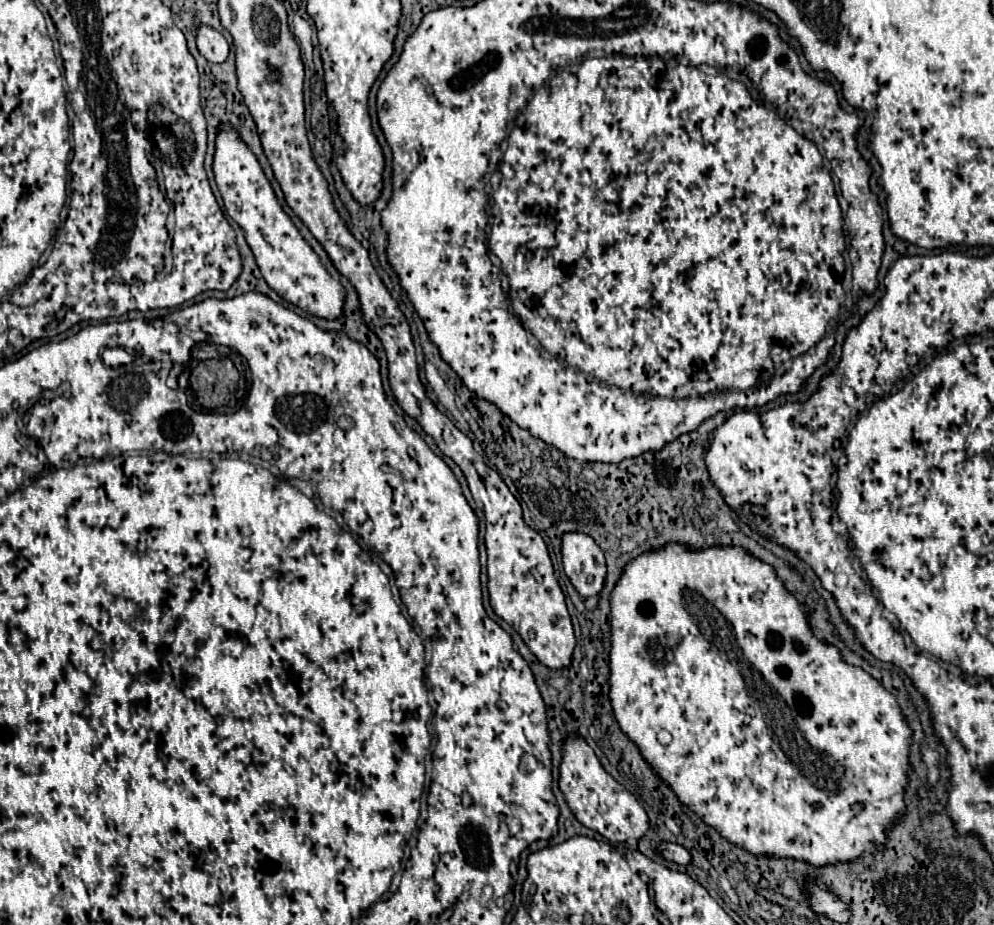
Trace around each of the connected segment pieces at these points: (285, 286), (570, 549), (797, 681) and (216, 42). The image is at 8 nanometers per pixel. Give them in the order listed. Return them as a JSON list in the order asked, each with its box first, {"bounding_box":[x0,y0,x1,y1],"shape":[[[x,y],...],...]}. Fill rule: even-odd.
[{"bounding_box":[213,125,345,319],"shape":[[[221,125],[221,133],[217,135],[217,151],[213,161],[215,183],[221,191],[225,209],[229,217],[245,231],[245,239],[257,259],[263,279],[267,285],[285,301],[295,307],[301,307],[309,315],[321,319],[341,319],[345,313],[345,287],[335,281],[319,255],[311,249],[311,245],[301,237],[293,221],[287,217],[283,207],[279,205],[271,183],[267,181],[263,169],[259,167],[251,149],[241,143],[227,125]]]},{"bounding_box":[561,533,607,599],"shape":[[[565,533],[561,555],[565,575],[571,579],[581,599],[599,597],[607,579],[605,557],[599,545],[589,535]]]},{"bounding_box":[611,545,909,865],"shape":[[[665,545],[657,553],[645,553],[633,559],[611,593],[611,705],[619,727],[639,747],[659,777],[671,785],[679,801],[693,809],[707,825],[715,827],[727,841],[745,847],[749,853],[769,853],[803,859],[811,865],[829,865],[853,861],[861,853],[873,851],[885,843],[885,829],[903,813],[903,787],[907,783],[909,727],[901,715],[895,697],[881,687],[869,673],[841,661],[839,651],[817,641],[807,625],[805,607],[785,591],[775,577],[773,567],[761,563],[739,547],[713,547],[705,551],[687,551],[683,545]],[[665,729],[673,741],[661,745],[657,733]]]},{"bounding_box":[195,23,229,63],"shape":[[[197,23],[195,39],[199,53],[211,63],[223,63],[229,57],[229,45],[225,37],[217,29],[209,29],[207,25]]]}]

